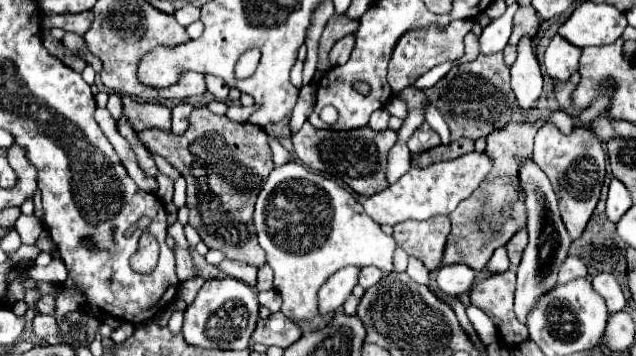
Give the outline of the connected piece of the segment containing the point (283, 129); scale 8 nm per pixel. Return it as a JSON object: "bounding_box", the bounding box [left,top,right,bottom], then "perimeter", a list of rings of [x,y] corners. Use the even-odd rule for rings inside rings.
{"bounding_box":[265,115,293,139],"perimeter":[[[289,115],[287,119],[279,121],[279,123],[273,123],[271,127],[265,127],[267,135],[269,135],[269,137],[273,137],[273,139],[283,139],[283,137],[289,137],[289,135],[293,133],[293,131],[291,131],[291,125],[289,125],[289,119],[291,119],[291,115]]]}

